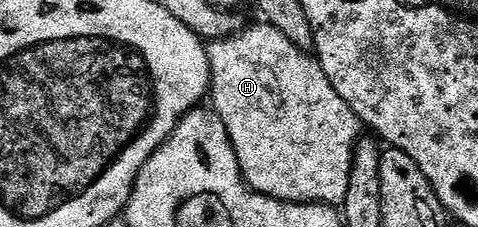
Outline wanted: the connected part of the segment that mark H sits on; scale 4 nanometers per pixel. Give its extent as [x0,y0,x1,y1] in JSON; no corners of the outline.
[206,24,360,207]

